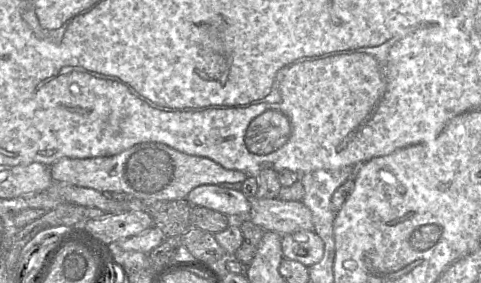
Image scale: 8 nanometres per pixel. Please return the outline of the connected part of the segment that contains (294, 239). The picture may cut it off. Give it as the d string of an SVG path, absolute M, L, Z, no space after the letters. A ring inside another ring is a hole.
M299 230L281 236L281 250L283 258L310 267L322 259L324 244L315 231Z

